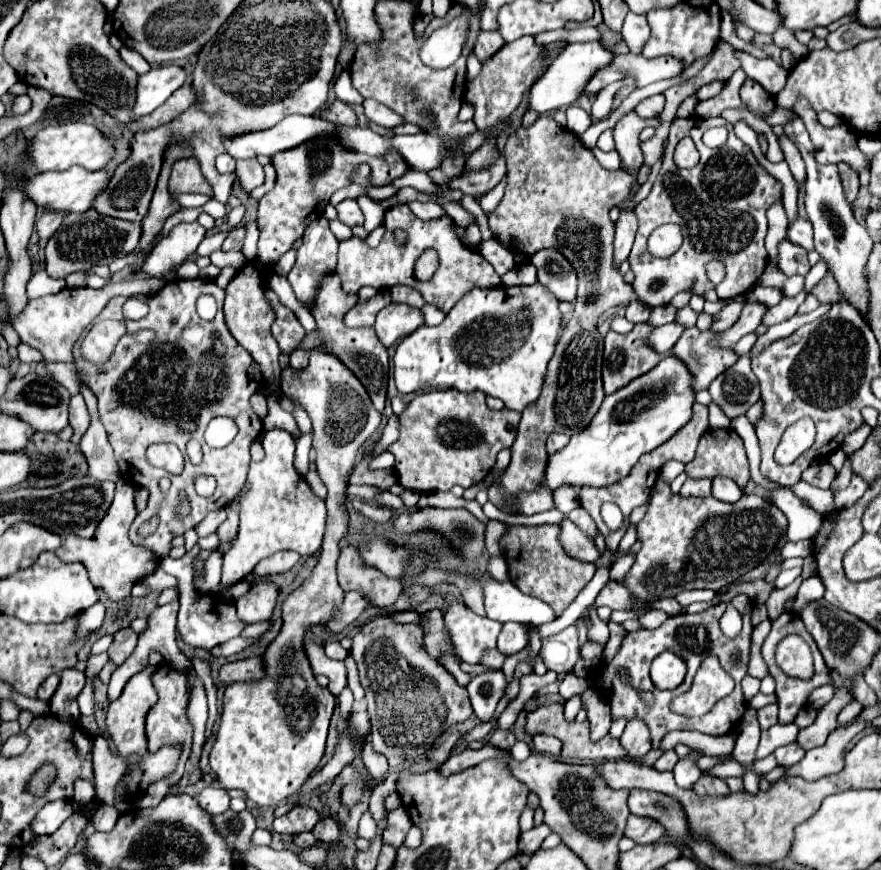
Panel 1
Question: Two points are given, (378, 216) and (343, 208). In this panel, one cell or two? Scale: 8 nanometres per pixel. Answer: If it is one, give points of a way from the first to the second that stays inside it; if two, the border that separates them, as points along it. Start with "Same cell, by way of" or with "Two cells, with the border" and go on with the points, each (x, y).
Two cells, with the border (357, 200), (365, 216), (365, 224), (363, 226)

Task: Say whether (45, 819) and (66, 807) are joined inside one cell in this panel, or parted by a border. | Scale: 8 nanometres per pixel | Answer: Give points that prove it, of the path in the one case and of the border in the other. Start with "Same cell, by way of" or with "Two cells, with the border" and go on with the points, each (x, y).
Same cell, by way of (57, 814)

